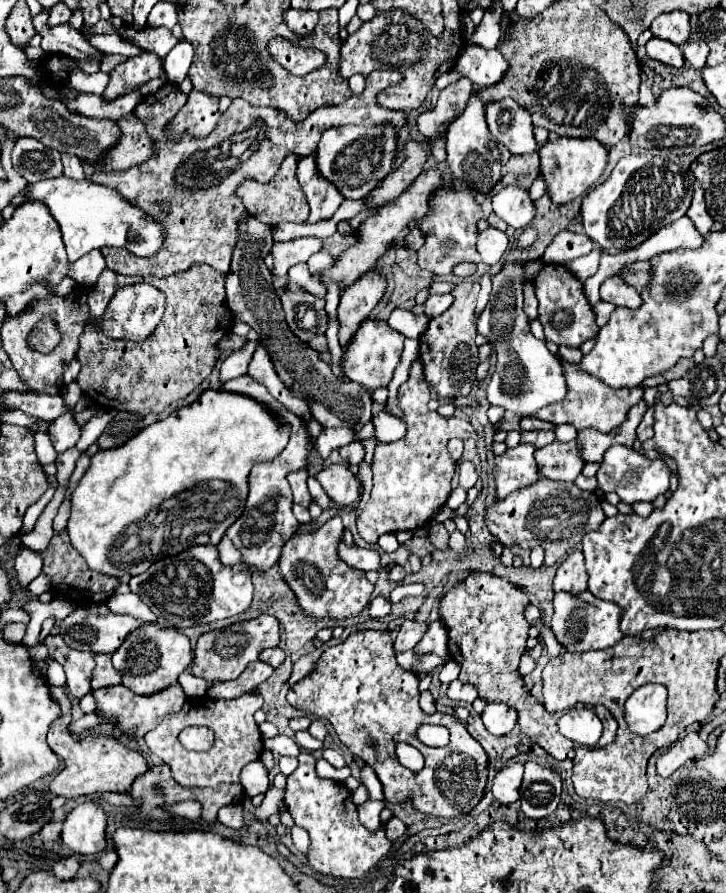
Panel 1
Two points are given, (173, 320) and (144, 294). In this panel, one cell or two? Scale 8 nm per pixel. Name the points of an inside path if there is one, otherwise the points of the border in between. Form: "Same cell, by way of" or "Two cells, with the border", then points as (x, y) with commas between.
Two cells, with the border (139, 343), (143, 342), (143, 340), (148, 340), (149, 336), (153, 335), (157, 326), (161, 323), (166, 308), (165, 293), (151, 284)

